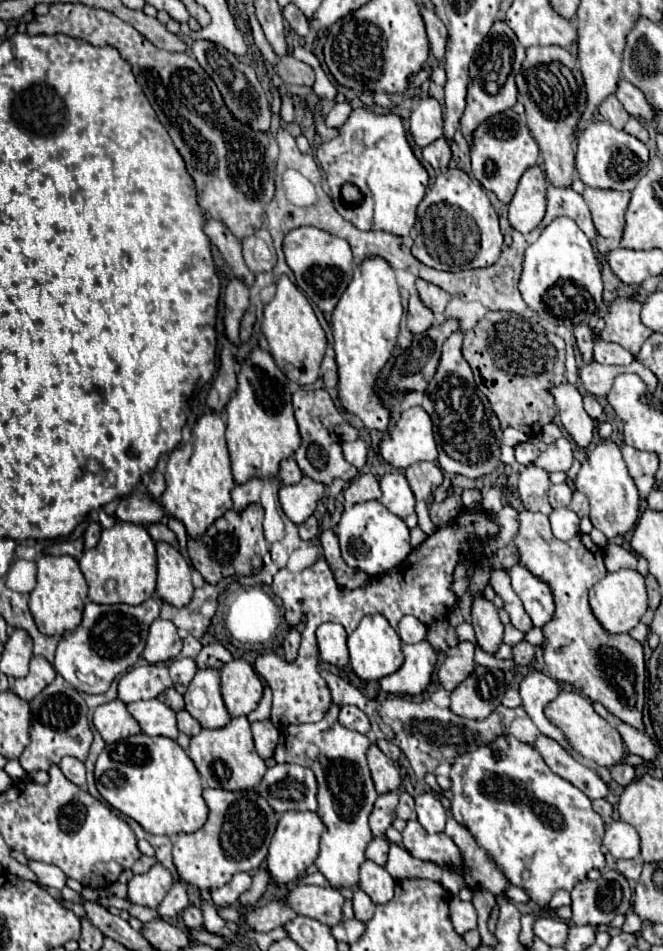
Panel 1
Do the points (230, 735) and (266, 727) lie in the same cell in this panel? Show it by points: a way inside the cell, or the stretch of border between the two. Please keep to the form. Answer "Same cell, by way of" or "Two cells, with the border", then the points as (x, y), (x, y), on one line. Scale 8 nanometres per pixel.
Two cells, with the border (251, 724), (251, 732), (253, 735), (253, 742), (255, 743), (257, 754), (260, 755), (260, 757), (263, 760), (265, 760)

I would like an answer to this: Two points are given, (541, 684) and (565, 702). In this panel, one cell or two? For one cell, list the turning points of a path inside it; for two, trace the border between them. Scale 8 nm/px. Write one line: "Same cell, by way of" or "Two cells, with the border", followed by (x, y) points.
Two cells, with the border (563, 689), (558, 697), (548, 705), (546, 715), (548, 719), (552, 720), (552, 723), (555, 723), (564, 731), (564, 735), (568, 738), (577, 756)

